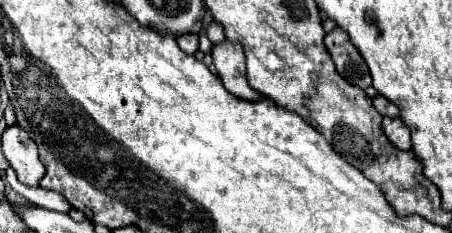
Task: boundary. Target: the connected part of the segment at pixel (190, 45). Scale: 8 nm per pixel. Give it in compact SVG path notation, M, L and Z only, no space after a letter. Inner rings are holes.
M180 36L178 46L186 52L186 54L194 54L198 50L198 36Z

